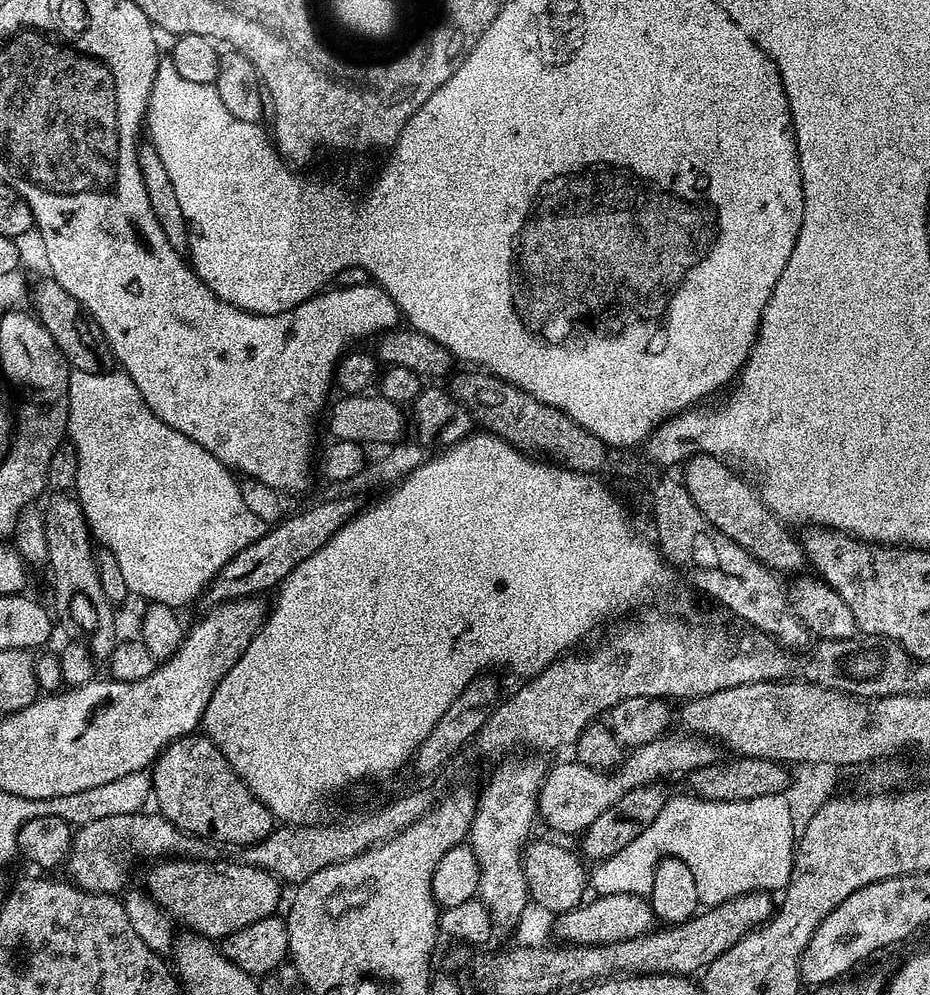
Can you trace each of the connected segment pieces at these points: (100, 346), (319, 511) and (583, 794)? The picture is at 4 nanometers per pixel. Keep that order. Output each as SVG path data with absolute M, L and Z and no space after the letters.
M44 274L36 285L34 283L31 285L30 304L31 300L31 311L41 326L50 334L50 338L54 338L58 350L62 350L69 365L78 372L98 374L103 365L100 363L106 358L109 359L110 356L108 341L105 340L96 320L91 318L84 319L85 321L80 320L82 309L78 298L74 298L74 294L62 290L62 286L58 286L58 282L50 274Z
M333 498L334 500L324 500L321 504L316 504L313 508L304 508L301 512L296 512L293 516L290 514L285 515L279 523L273 523L262 534L262 538L258 538L253 544L248 546L246 550L242 550L234 556L222 568L211 582L208 583L207 588L204 590L202 597L203 603L208 606L215 606L218 604L224 604L227 600L241 600L247 596L260 596L275 589L277 586L284 583L284 580L288 577L293 570L295 570L299 564L306 562L306 558L310 558L310 554L314 554L318 550L322 550L322 546L328 539L339 530L349 518L356 515L358 511L358 505L355 499L352 498Z
M665 734L657 740L646 742L645 745L633 747L621 763L611 770L588 768L577 762L547 769L540 787L539 819L544 819L556 832L583 833L584 829L590 826L590 822L598 818L598 814L610 810L614 802L630 794L635 788L663 781L663 776L672 776L675 772L689 774L717 763L716 748L717 745L706 736L680 734L680 737L676 737Z

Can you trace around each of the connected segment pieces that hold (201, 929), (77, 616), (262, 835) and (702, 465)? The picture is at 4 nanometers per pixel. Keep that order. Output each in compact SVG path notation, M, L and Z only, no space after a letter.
M173 859L173 864L160 864L148 872L146 891L160 903L161 908L172 917L173 921L180 920L185 929L197 932L199 936L207 936L209 940L219 941L225 936L234 934L239 928L250 926L262 918L273 915L280 904L281 881L277 880L266 870L255 868L249 864L233 862L208 863L186 859Z
M75 495L56 496L42 508L46 546L47 567L52 568L52 600L56 603L54 616L69 632L69 637L86 642L97 661L104 662L112 655L118 642L114 605L102 590L102 578L98 578L98 552L92 549L94 537L88 527L88 519Z
M193 734L173 740L156 757L150 775L159 814L192 836L208 837L221 846L247 846L262 842L274 831L272 813L238 778L209 736Z
M697 453L689 457L684 464L686 476L682 483L701 510L703 517L720 533L752 552L759 561L777 574L784 572L799 573L807 565L807 556L803 545L788 532L790 531L773 515L768 505L761 499L757 489L740 478L727 461L719 456Z

